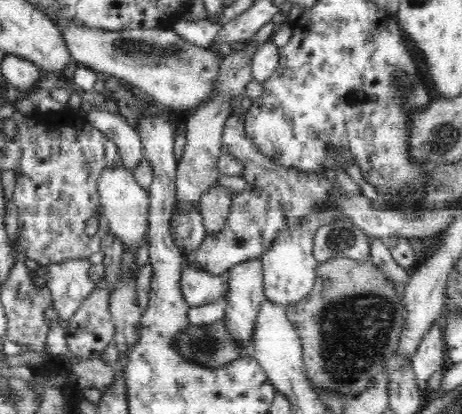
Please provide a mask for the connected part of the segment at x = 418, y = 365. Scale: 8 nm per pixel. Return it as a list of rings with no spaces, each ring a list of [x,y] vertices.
[[[440,323],[434,324],[434,327],[423,336],[422,343],[411,356],[418,389],[420,392],[426,392],[426,381],[442,368],[442,356],[444,356],[444,333],[440,330]]]

